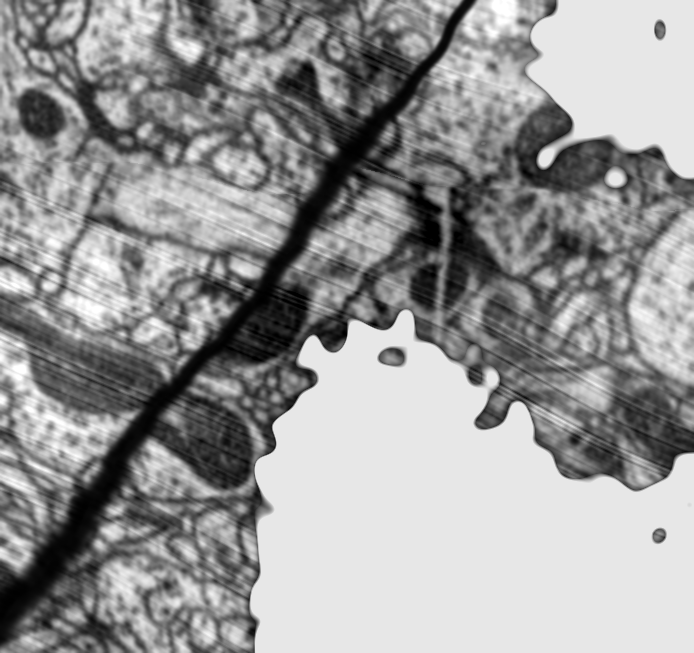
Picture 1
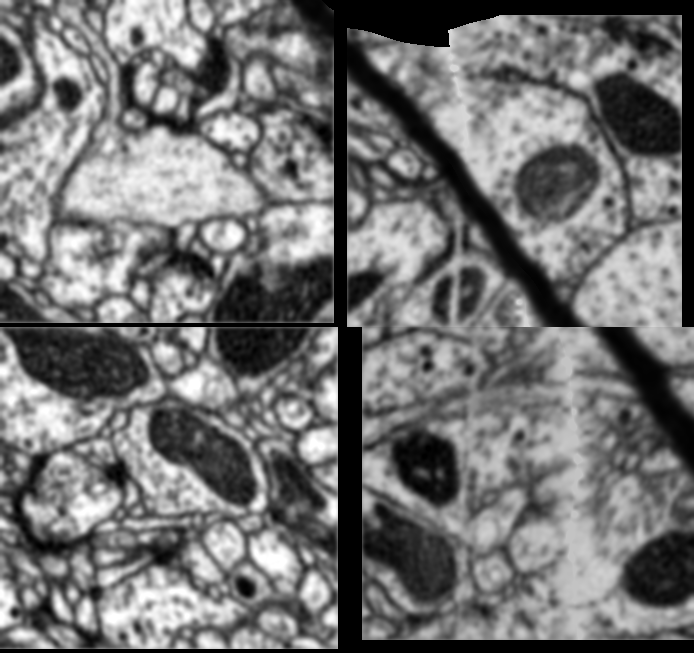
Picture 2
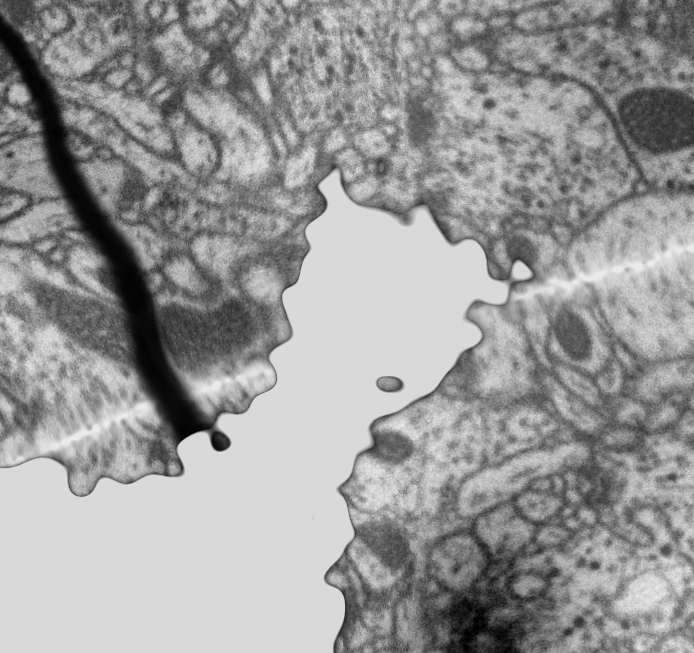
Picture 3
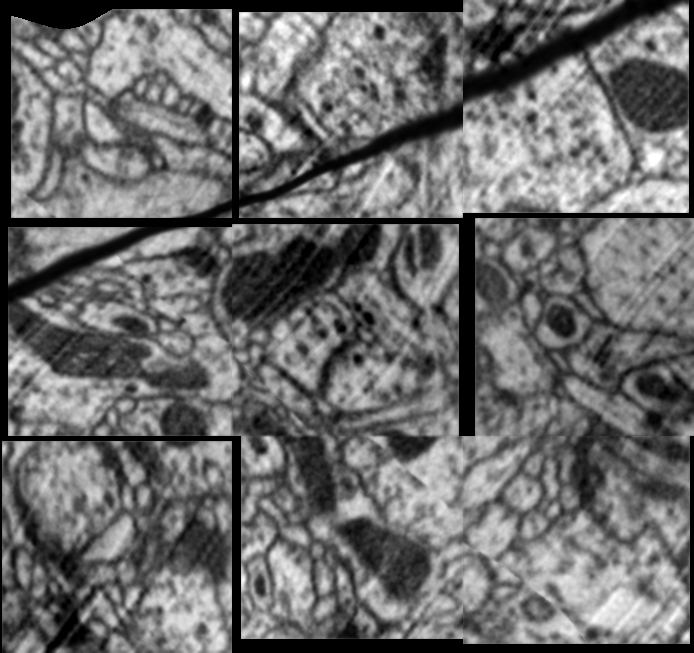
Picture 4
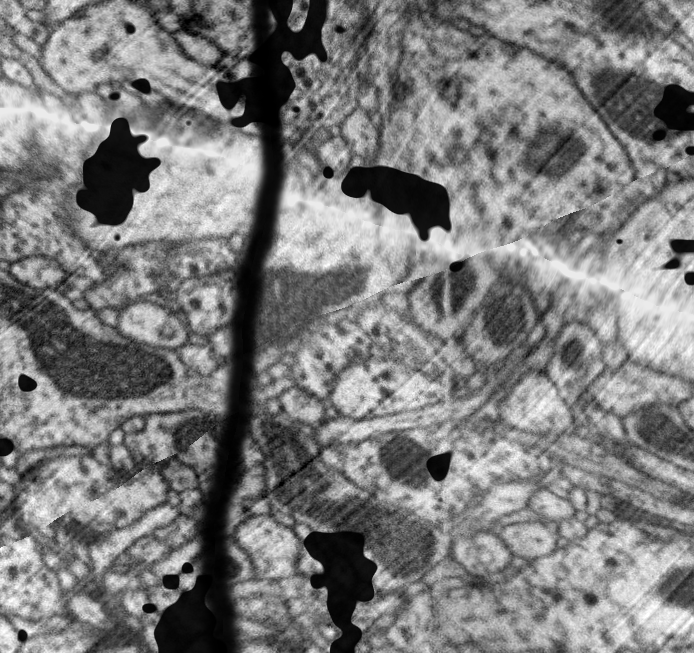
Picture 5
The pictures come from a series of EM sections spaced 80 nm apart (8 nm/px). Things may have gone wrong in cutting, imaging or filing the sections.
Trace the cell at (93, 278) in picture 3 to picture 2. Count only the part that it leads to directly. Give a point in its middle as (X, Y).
(118, 315)

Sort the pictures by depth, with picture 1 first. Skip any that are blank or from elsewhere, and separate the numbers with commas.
1, 2, 5, 4, 3

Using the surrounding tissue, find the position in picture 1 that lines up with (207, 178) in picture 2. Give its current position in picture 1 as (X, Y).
(247, 212)

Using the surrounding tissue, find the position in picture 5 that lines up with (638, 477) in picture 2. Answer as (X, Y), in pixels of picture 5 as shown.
(622, 526)

